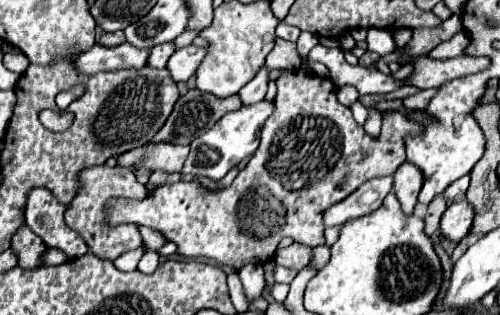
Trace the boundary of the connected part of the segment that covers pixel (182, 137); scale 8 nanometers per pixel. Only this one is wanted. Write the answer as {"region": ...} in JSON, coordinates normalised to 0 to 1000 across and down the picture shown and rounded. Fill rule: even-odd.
{"region":[[[378,283],[362,302],[346,340],[342,371],[306,435],[314,441],[346,441],[346,454],[378,460],[378,441],[406,429],[422,410],[450,359],[478,346],[486,327],[478,302],[462,302],[454,314],[434,314],[426,295],[406,295],[398,283]]]}

